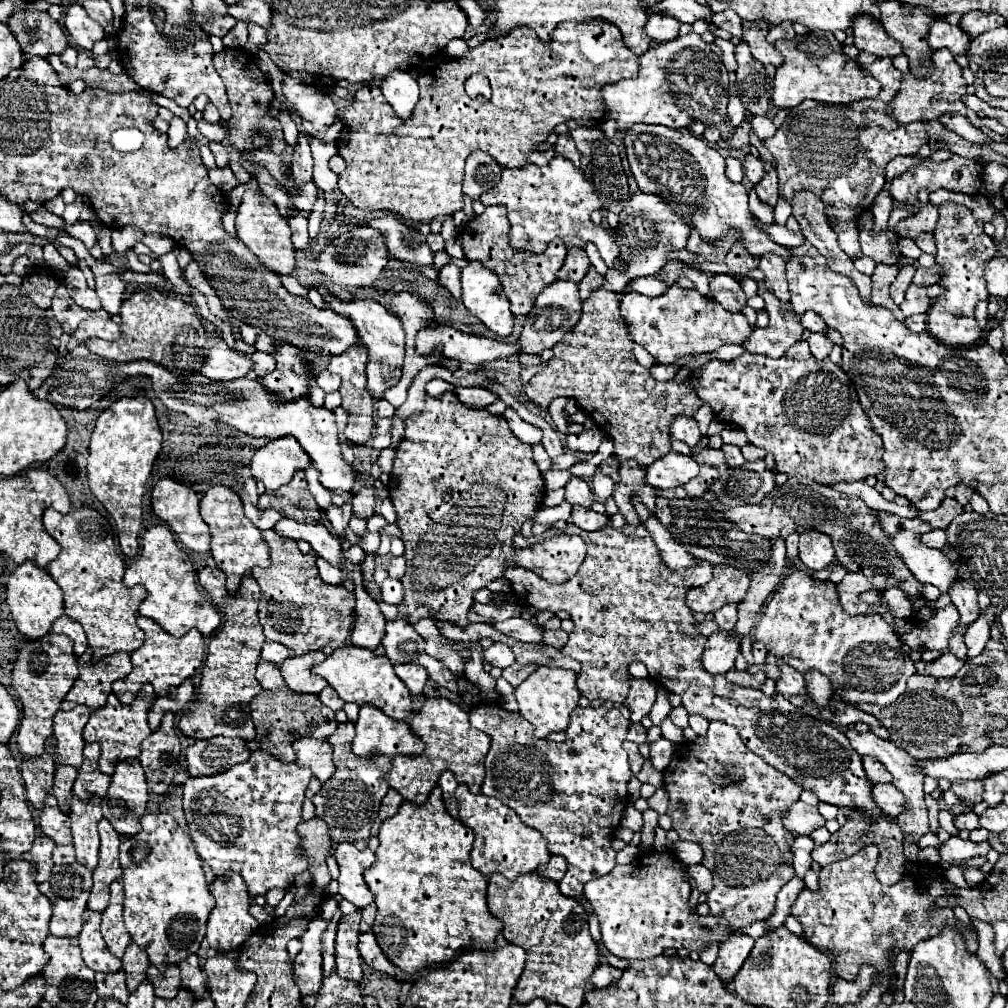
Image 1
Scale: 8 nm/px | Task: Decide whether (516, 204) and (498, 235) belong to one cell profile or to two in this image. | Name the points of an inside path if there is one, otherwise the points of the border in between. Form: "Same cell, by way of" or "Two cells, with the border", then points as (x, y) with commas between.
Two cells, with the border (502, 206), (506, 207), (508, 222), (510, 223), (510, 233), (508, 234), (510, 246), (514, 247), (514, 250), (534, 254)

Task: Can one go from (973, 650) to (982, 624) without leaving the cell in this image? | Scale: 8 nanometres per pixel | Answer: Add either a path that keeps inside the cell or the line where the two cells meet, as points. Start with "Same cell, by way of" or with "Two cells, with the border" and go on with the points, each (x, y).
Same cell, by way of (981, 637)

